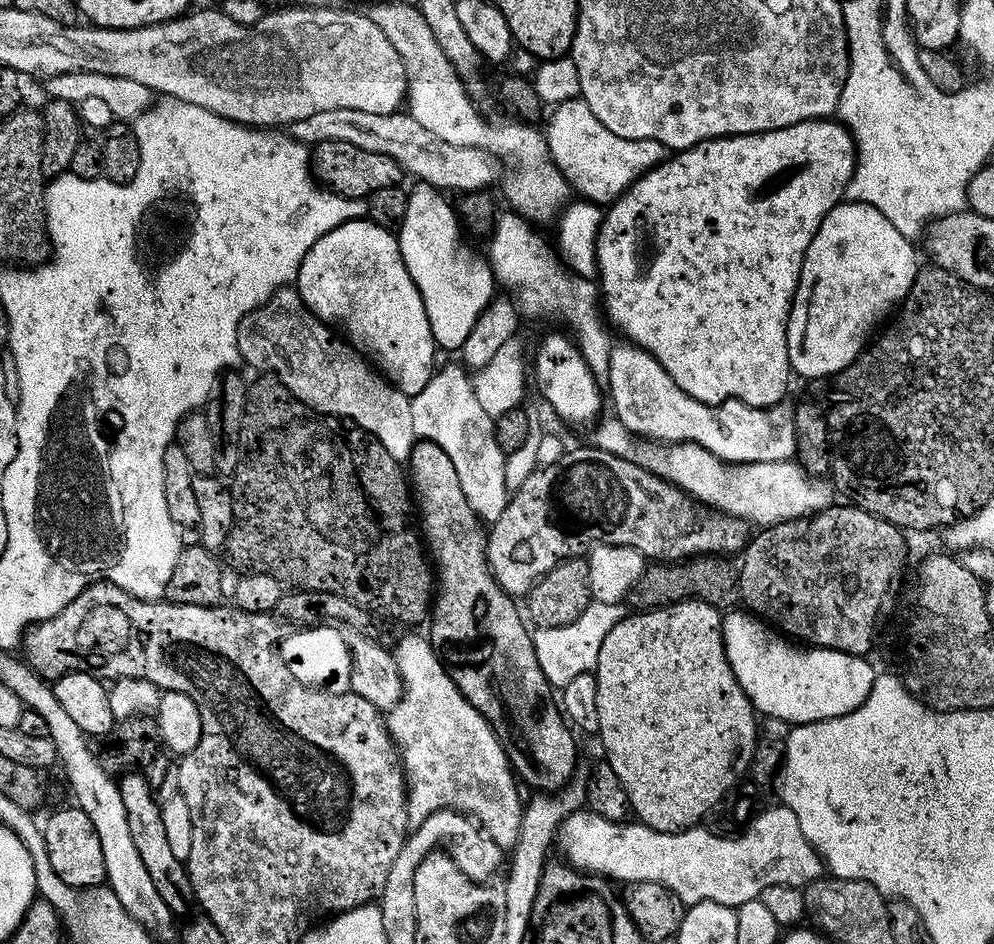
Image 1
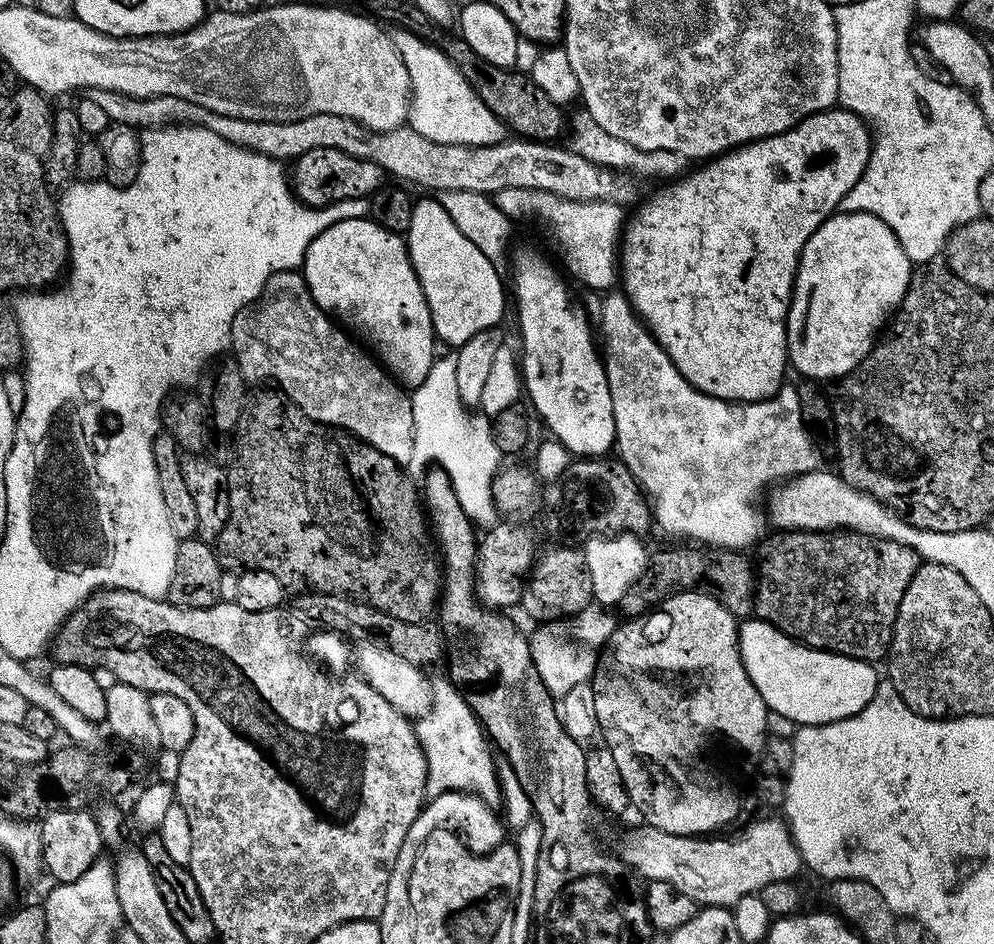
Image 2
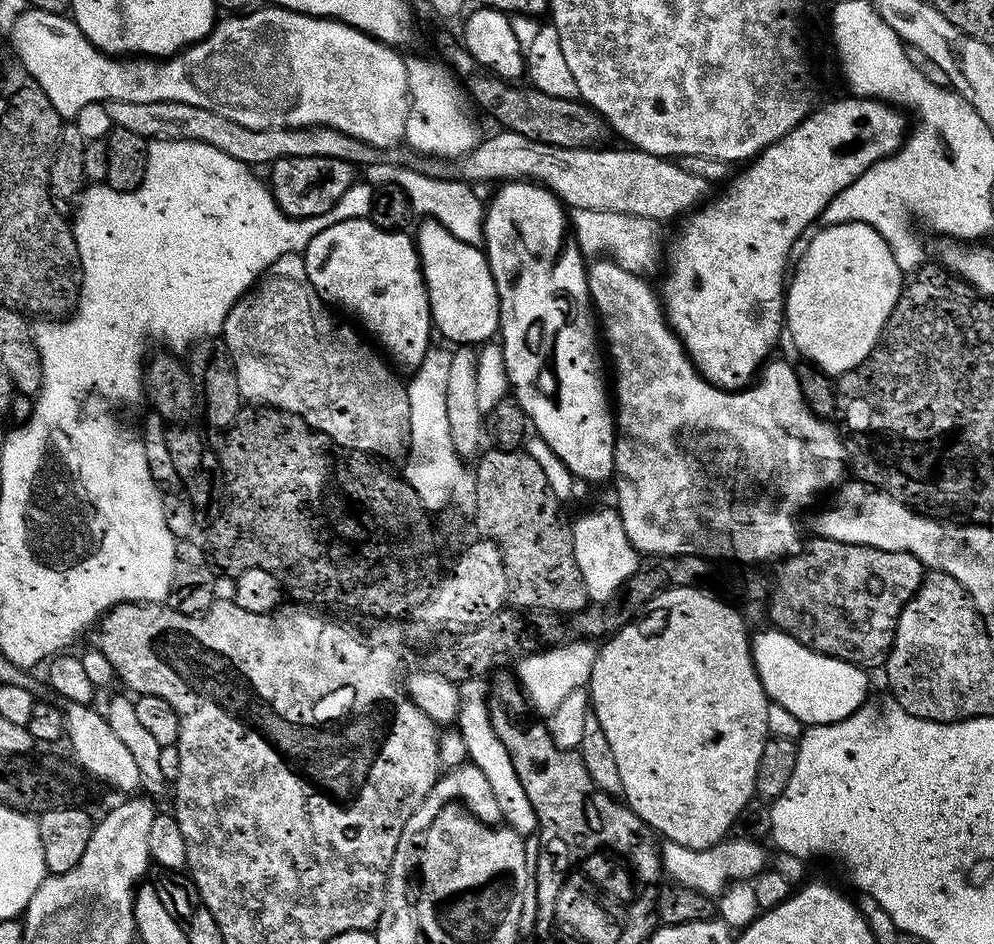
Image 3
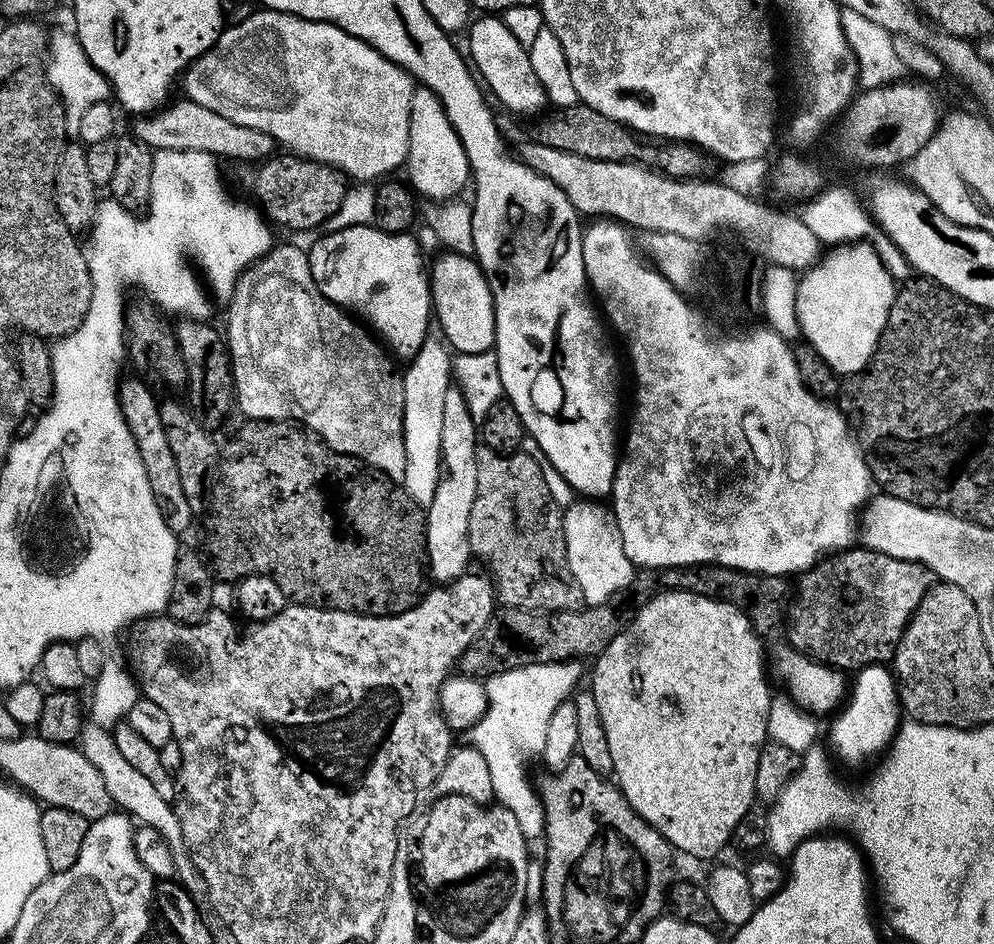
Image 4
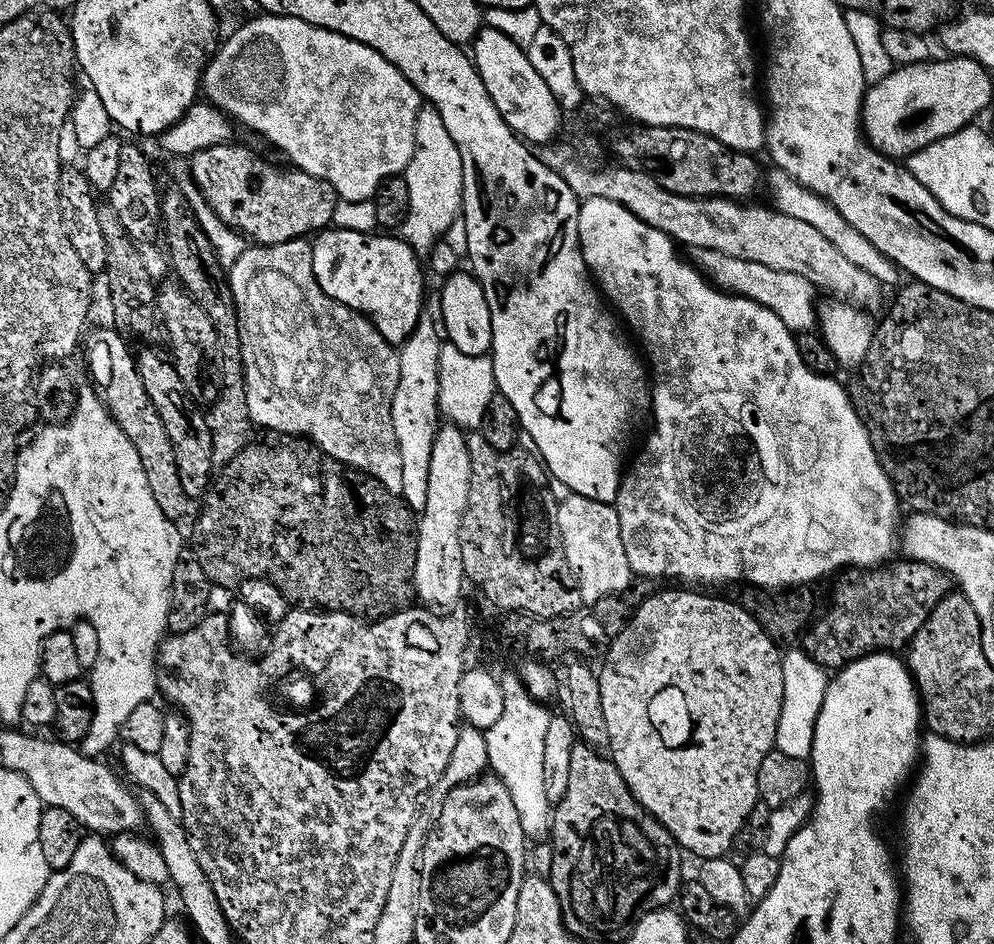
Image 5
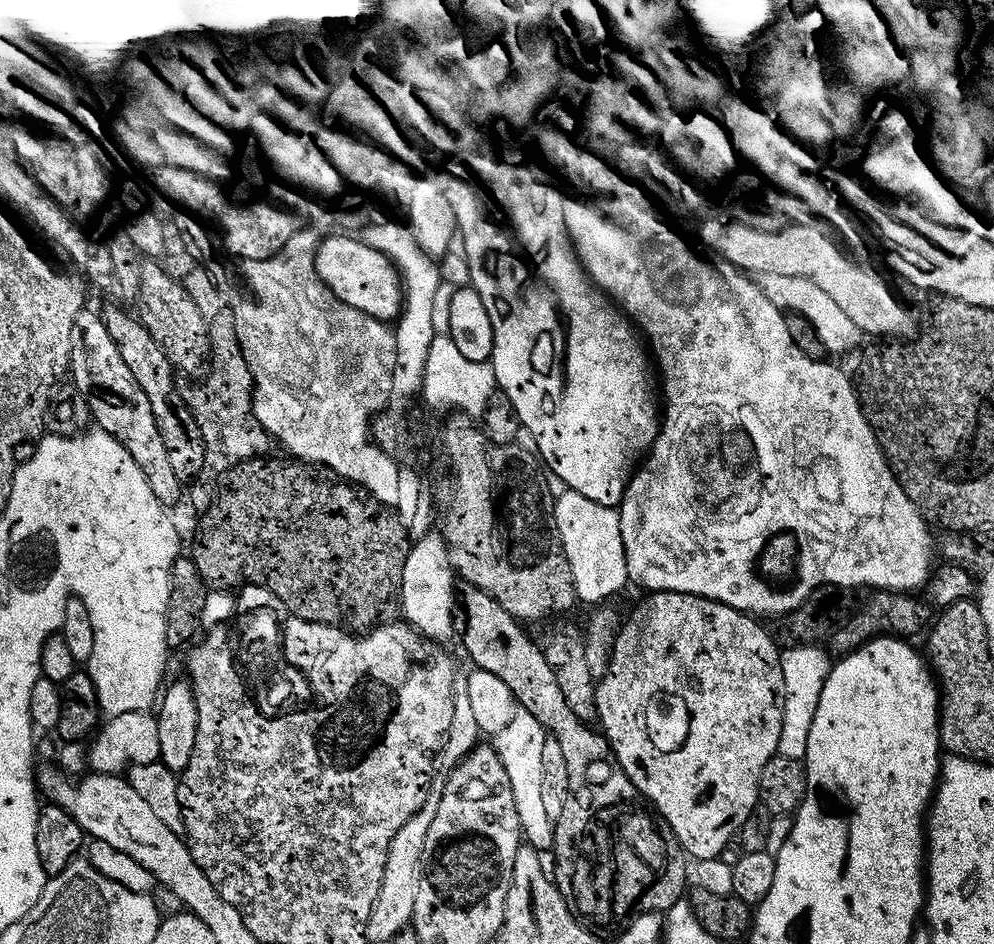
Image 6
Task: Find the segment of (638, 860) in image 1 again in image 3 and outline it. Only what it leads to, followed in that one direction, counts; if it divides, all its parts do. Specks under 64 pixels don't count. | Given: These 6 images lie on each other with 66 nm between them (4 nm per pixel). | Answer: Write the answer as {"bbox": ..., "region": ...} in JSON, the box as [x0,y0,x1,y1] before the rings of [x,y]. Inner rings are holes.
{"bbox":[660,838,766,897],"region":[[[725,838],[713,848],[699,852],[686,846],[665,843],[660,848],[660,862],[665,873],[672,875],[675,883],[689,890],[699,890],[703,896],[719,897],[733,881],[751,881],[766,868],[763,843],[747,838]]]}

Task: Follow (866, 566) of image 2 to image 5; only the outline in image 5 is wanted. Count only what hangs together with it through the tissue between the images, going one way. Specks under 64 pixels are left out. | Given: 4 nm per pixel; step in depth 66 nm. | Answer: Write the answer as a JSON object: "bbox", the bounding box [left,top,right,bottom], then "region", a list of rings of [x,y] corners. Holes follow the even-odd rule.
{"bbox":[802,558,953,670],"region":[[[900,558],[896,568],[888,567],[847,567],[831,581],[832,609],[821,611],[802,636],[804,653],[814,662],[826,670],[839,670],[872,652],[903,649],[918,634],[930,610],[953,591],[953,581],[933,564]]]}

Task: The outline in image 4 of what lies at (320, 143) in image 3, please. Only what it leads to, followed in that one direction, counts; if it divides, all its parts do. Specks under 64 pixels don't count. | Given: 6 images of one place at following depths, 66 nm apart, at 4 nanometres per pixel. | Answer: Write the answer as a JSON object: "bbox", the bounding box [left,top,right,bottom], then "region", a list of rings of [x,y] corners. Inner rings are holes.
{"bbox":[130,98,278,162],"region":[[[187,98],[133,120],[136,121],[130,128],[131,135],[153,150],[198,150],[217,158],[240,160],[236,162],[259,162],[267,160],[278,148],[270,134],[238,126],[238,122],[230,122],[230,118],[222,118],[222,114],[214,114],[214,110],[206,110],[206,106],[198,106],[198,102]]]}

